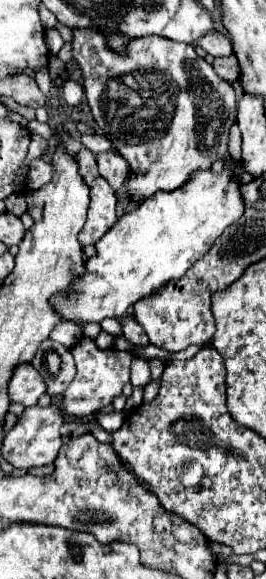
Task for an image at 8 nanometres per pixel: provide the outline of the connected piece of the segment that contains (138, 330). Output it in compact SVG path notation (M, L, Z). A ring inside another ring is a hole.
M134 316L122 318L122 328L124 328L124 338L130 340L132 344L136 344L136 346L150 344L150 342L148 342L148 336L146 336L146 332L144 332L144 328L136 322Z

